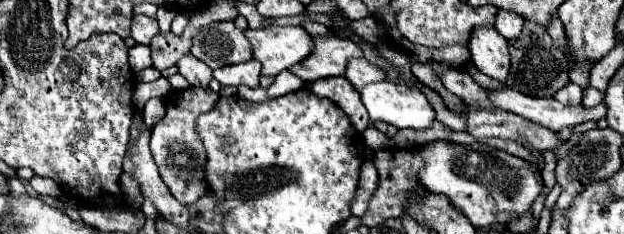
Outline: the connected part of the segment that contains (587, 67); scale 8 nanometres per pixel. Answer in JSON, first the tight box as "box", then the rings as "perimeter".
{"box":[569,60,591,88],"perimeter":[[[585,60],[585,62],[575,62],[571,68],[569,68],[569,78],[571,82],[583,86],[583,88],[589,88],[589,74],[591,74],[591,62]]]}

